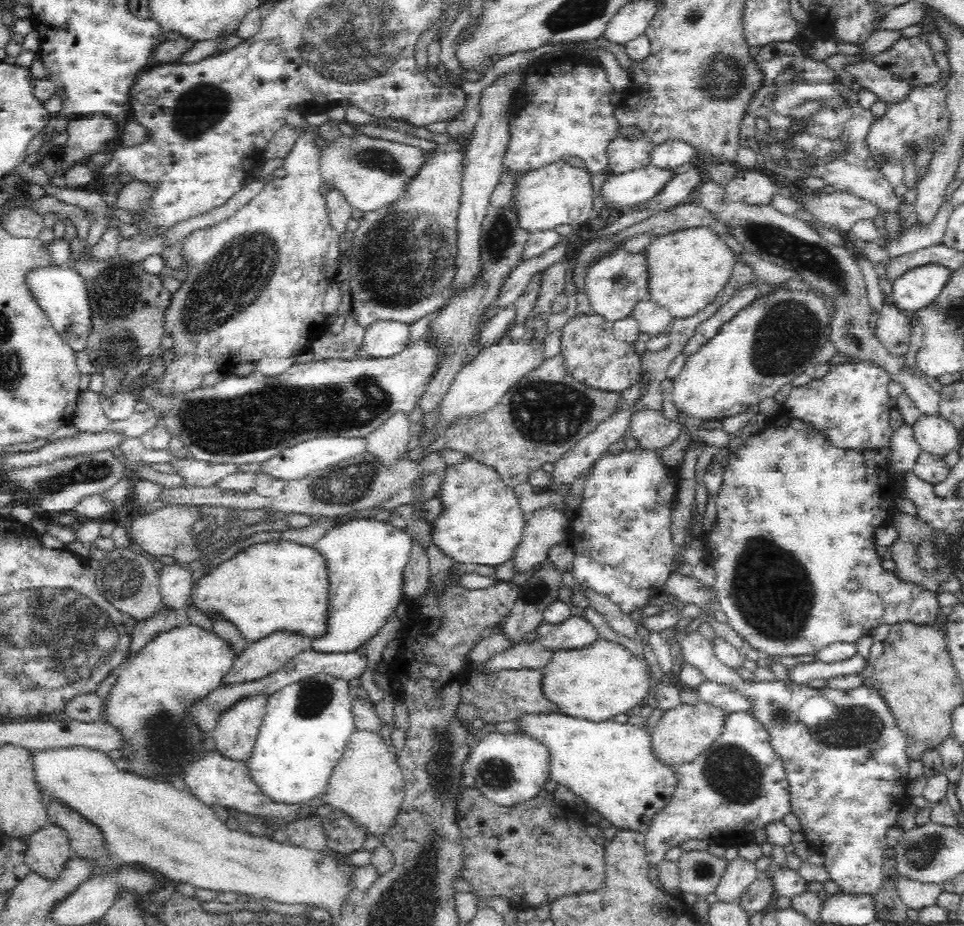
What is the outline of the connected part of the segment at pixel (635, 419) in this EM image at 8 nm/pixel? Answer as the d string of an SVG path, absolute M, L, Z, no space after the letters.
M646 406L632 414L627 432L636 440L638 448L652 452L672 445L682 436L676 422L666 419L658 409Z

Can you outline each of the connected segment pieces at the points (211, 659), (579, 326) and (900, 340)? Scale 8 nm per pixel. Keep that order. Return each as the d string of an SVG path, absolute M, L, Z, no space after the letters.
M191 624L162 632L121 665L116 670L115 684L101 704L103 723L119 734L117 749L120 752L119 759L124 762L121 771L155 782L170 783L178 776L184 778L186 770L207 754L204 742L210 732L204 731L196 723L194 708L221 685L234 661L228 644L216 634Z
M595 313L590 316L578 314L561 329L561 354L565 368L572 379L588 389L620 393L630 388L642 375L641 356L633 345L620 343L613 334L613 324Z
M887 301L880 314L874 332L884 351L894 359L904 359L909 349L911 320L903 310Z

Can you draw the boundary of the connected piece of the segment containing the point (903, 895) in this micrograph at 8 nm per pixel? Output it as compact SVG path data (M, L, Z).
M903 877L899 878L897 889L902 902L912 910L936 905L944 891L942 885L914 882Z

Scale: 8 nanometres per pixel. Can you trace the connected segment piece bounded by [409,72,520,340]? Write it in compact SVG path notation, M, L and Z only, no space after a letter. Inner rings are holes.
M513 72L498 78L491 87L481 92L480 116L475 124L472 134L468 138L469 144L464 148L464 167L461 178L461 197L457 210L457 253L455 256L455 273L448 294L444 297L442 305L431 314L426 314L420 320L409 324L410 340L416 340L431 330L434 323L462 294L470 294L476 290L482 278L481 254L481 224L485 215L490 193L503 169L506 150L510 146L512 131L508 110L510 109L513 84L518 84L520 78L514 78Z

